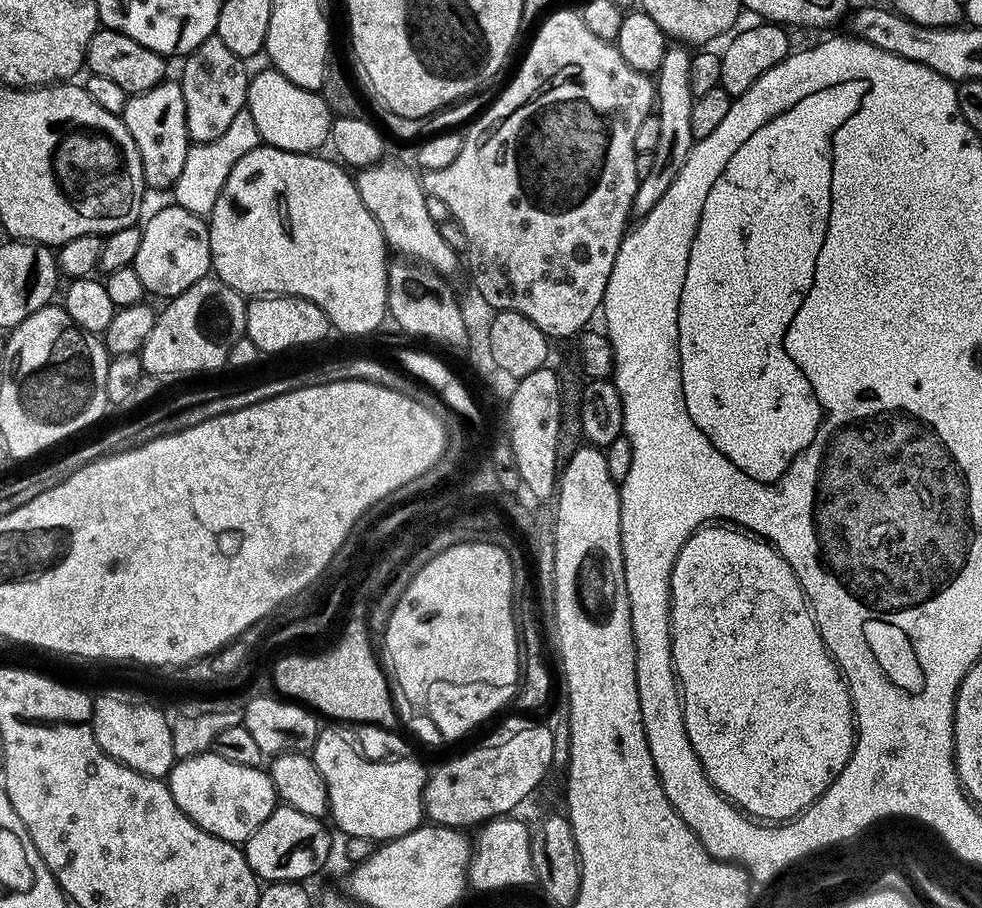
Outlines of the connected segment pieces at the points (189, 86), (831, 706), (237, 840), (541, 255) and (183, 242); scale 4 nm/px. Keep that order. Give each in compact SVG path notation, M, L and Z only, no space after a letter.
M214 34L189 52L183 64L178 83L186 102L188 139L193 145L214 143L234 121L234 116L246 108L250 72L244 69L245 61L226 50L222 38Z
M705 526L698 529L682 546L682 550L674 562L670 586L672 587L672 664L676 668L680 702L684 706L684 729L690 738L690 746L694 746L694 754L698 754L698 762L702 762L702 770L708 775L710 783L715 786L716 791L725 800L735 804L741 812L755 818L757 821L787 822L799 816L801 812L807 810L832 785L834 778L838 778L838 774L842 774L846 762L852 756L852 747L856 744L856 729L854 727L854 713L852 711L852 695L848 693L847 683L840 669L836 667L836 662L832 659L832 653L829 652L826 645L822 642L822 634L818 630L816 620L812 616L812 609L808 607L808 598L805 596L802 586L794 574L794 570L790 570L786 558L782 558L782 554L778 549L773 548L768 541L760 539L755 534L749 534L747 531L741 530L736 526Z
M212 750L201 752L199 756L184 756L177 759L172 765L172 771L166 777L166 783L174 802L178 802L180 809L199 828L237 846L243 845L278 805L272 780L263 767L234 766L234 762L226 762L226 758L218 758Z
M579 11L555 12L548 14L553 16L545 15L542 23L535 29L536 37L533 38L516 77L501 90L500 97L469 126L468 132L463 133L464 141L462 150L458 150L458 158L454 158L450 166L424 172L422 176L425 193L434 198L442 198L442 202L446 202L448 207L449 217L454 224L456 220L457 226L464 231L464 240L468 243L468 264L472 267L471 287L476 288L496 312L522 314L530 318L530 322L534 322L534 326L538 326L538 330L542 330L549 338L575 337L591 325L588 323L591 322L592 315L601 311L620 243L624 241L630 228L628 220L632 216L632 203L637 186L634 136L642 120L654 112L656 99L653 77L649 73L634 70L634 66L630 66L630 62L622 58L613 41L603 40L598 38L598 34L593 34Z
M178 205L154 213L141 227L138 253L133 268L144 290L152 295L171 298L189 289L196 281L209 275L212 267L208 223Z

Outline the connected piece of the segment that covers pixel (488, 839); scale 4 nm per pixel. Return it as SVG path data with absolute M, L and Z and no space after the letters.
M515 815L497 816L479 825L480 832L474 836L472 856L468 860L468 884L480 892L496 892L499 888L520 888L532 879L537 879L538 864L532 861L534 856L534 836Z

